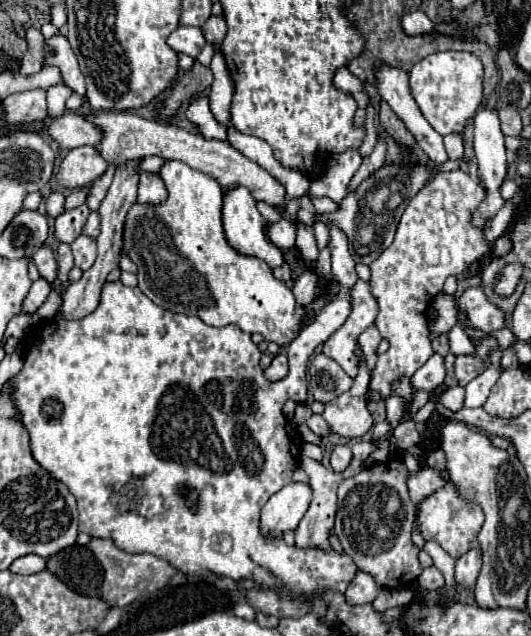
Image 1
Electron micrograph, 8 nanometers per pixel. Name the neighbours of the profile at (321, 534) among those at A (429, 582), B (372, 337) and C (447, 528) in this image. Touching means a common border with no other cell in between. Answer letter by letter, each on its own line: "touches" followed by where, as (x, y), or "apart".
A: apart
B: apart
C: apart

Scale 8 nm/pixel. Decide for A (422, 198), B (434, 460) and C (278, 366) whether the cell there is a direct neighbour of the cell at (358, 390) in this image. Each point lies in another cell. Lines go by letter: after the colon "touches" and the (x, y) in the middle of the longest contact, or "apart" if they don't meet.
A: touches (369, 382)
B: apart
C: apart

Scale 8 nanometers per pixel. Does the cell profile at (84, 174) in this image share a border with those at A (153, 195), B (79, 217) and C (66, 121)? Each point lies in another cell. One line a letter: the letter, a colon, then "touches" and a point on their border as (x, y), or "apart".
A: apart
B: apart
C: touches (83, 145)

